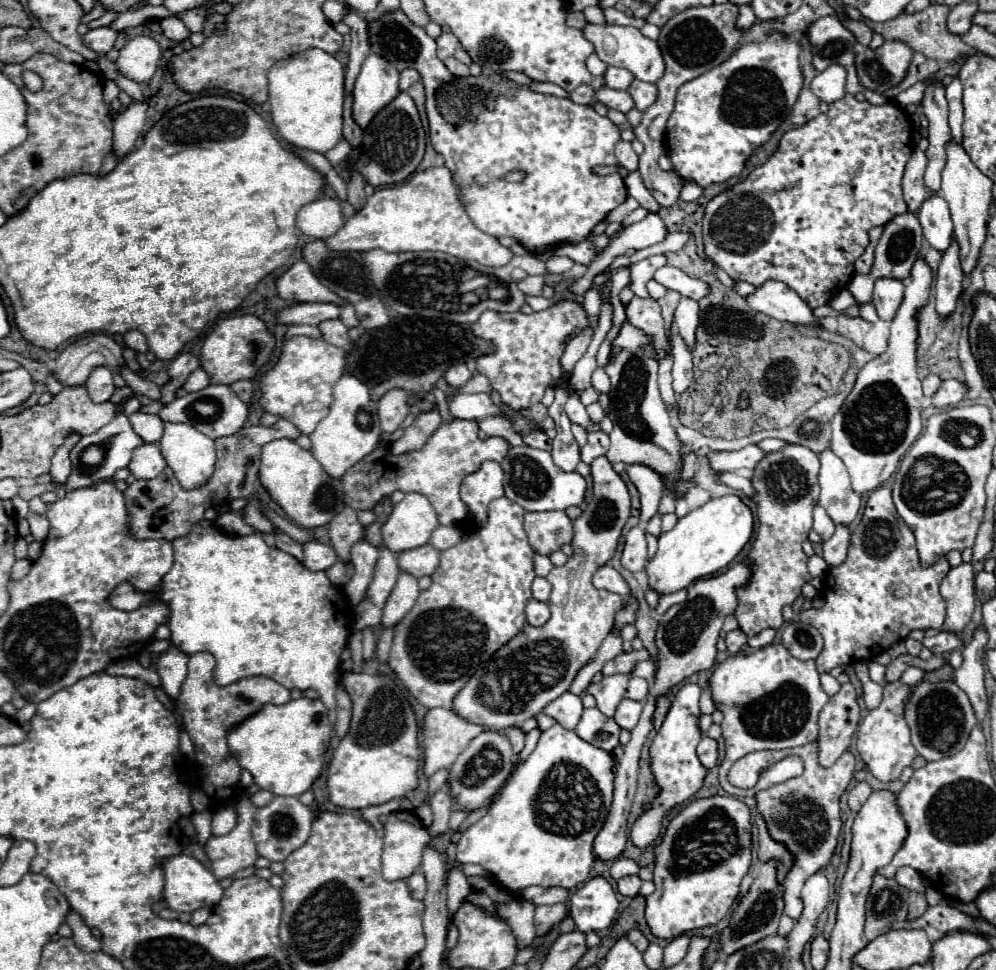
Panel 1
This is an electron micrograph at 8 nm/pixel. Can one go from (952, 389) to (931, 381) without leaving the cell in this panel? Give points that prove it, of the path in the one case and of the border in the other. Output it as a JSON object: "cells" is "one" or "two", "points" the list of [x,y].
{"cells":"two","points":[[932,397],[936,394],[936,391],[938,391],[938,389],[942,386],[943,380]]}

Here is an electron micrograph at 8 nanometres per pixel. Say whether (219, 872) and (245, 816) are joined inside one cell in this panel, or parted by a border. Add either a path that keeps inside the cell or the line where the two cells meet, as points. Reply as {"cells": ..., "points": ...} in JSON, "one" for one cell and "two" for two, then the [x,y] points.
{"cells":"one","points":[[233,863]]}

